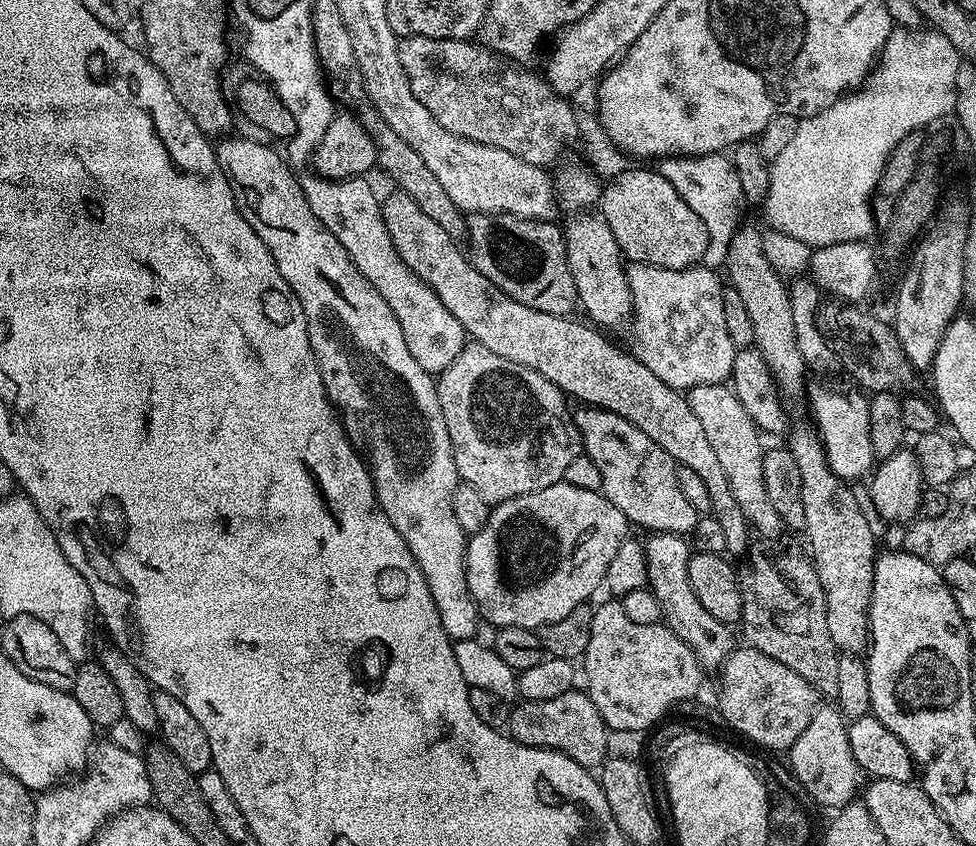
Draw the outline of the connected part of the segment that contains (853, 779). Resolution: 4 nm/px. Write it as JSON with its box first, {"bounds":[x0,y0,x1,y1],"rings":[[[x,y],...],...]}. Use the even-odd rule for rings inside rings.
{"bounds":[792,707,862,810],"rings":[[[817,707],[810,718],[810,724],[802,731],[801,737],[792,745],[792,772],[796,780],[817,800],[831,810],[839,810],[845,804],[853,803],[852,796],[861,787],[862,773],[854,762],[854,754],[848,741],[848,724],[839,707]]]}

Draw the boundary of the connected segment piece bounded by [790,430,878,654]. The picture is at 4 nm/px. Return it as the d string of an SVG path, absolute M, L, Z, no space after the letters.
M815 431L794 433L790 447L794 462L798 462L798 474L802 474L802 506L806 510L803 531L808 532L808 544L812 547L810 559L822 582L830 638L834 638L841 653L863 653L870 644L868 611L878 555L869 513L860 509L855 494L848 489L851 487L830 470L824 446Z

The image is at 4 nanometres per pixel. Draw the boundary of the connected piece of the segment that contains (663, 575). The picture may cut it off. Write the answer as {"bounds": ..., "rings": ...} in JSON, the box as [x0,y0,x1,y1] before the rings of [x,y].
{"bounds":[643,532,733,669],"rings":[[[653,532],[647,538],[649,540],[643,541],[646,584],[651,588],[654,598],[658,598],[663,623],[694,650],[701,669],[719,669],[733,652],[733,629],[714,618],[714,614],[710,614],[710,610],[706,610],[702,602],[698,602],[698,594],[694,594],[694,586],[690,586],[688,577],[689,541],[669,532]]]}

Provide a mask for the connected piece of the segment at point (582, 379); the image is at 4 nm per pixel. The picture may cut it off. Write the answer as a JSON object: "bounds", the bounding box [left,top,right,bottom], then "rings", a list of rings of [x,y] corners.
{"bounds":[382,190,749,558],"rings":[[[392,190],[388,197],[383,197],[382,211],[392,245],[402,262],[406,262],[418,278],[435,290],[446,310],[462,322],[467,335],[475,343],[486,346],[486,350],[494,350],[494,354],[502,358],[510,358],[522,366],[530,366],[530,370],[538,370],[542,378],[561,388],[565,397],[580,400],[576,402],[584,406],[603,408],[638,426],[638,430],[666,450],[679,467],[694,470],[694,474],[706,482],[712,507],[710,515],[718,518],[726,534],[727,555],[737,558],[744,551],[749,551],[748,519],[730,491],[730,481],[718,462],[718,454],[714,454],[710,447],[702,422],[694,415],[694,410],[690,410],[687,395],[666,386],[662,378],[654,378],[654,374],[650,374],[650,370],[642,366],[635,356],[615,348],[600,333],[603,331],[599,327],[583,319],[572,320],[571,315],[546,314],[542,310],[534,310],[534,306],[522,306],[522,302],[498,290],[498,286],[487,280],[465,253],[464,256],[460,253],[461,245],[452,240],[450,234],[434,222],[434,218],[429,218],[414,198]]]}

